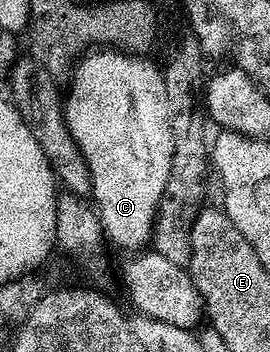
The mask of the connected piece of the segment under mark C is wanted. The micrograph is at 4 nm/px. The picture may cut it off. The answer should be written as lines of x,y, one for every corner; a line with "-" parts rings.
90,50
76,61
72,76
69,93
65,92
63,96
65,125
69,127
71,138
87,162
93,187
91,200
101,219
104,239
126,248
126,253
136,253
152,241
157,207
171,174
173,131
171,114
167,110
167,86
163,82
161,68
141,54

